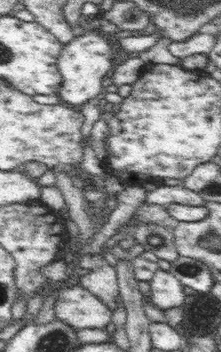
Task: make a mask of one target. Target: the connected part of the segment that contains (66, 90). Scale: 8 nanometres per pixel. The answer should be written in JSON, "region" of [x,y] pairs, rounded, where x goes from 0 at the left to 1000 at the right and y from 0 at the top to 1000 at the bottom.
{"region":[[[452,82],[380,88],[371,99],[335,102],[312,122],[281,125],[258,179],[281,230],[253,261],[290,287],[271,293],[321,307],[321,298],[376,298],[439,276],[466,253],[466,219],[498,213],[520,193],[520,162],[538,162],[538,151],[543,136],[529,136],[511,108]]]}

